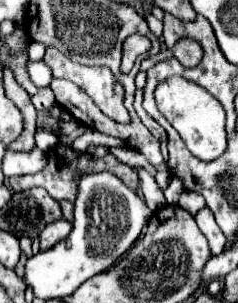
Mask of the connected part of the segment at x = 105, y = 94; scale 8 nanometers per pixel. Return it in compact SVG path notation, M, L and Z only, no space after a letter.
M53 46L47 48L45 62L51 66L55 78L73 80L85 94L93 98L93 102L101 108L103 114L113 118L115 122L129 124L131 116L123 106L123 86L115 80L109 68L85 68L81 64L71 62L65 54L57 52Z

